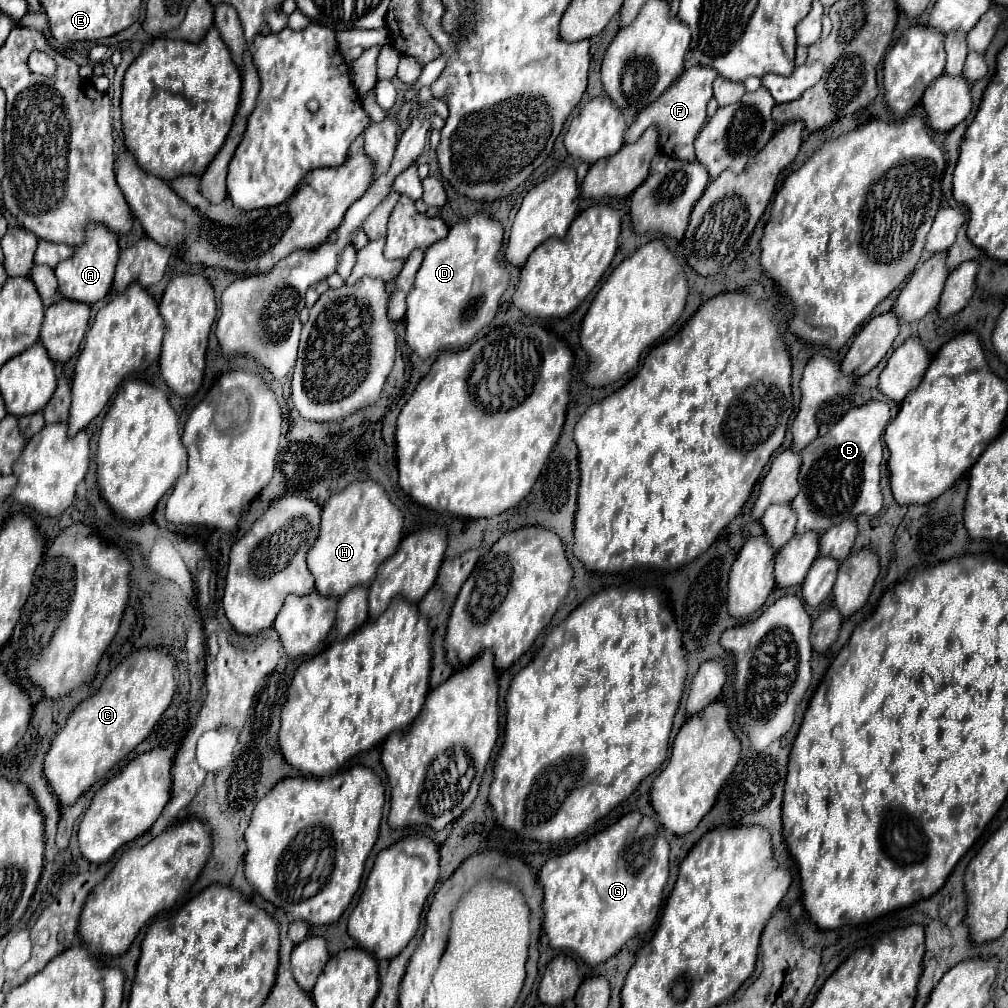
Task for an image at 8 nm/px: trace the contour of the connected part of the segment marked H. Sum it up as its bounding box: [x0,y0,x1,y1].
[307,479,403,597]

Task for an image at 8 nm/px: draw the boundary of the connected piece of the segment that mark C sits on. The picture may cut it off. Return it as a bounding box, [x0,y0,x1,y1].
[45,649,177,805]

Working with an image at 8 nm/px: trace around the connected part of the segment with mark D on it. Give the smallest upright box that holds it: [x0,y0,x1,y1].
[405,213,509,359]

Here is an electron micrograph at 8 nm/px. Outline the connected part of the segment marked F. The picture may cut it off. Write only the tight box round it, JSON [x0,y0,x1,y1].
[625,65,717,161]

